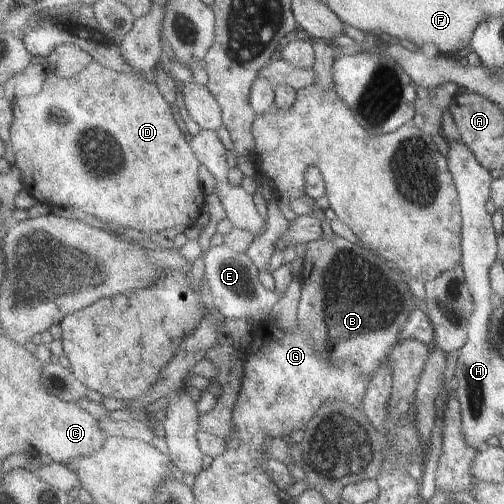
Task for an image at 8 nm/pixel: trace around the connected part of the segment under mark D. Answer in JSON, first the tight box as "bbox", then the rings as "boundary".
{"bbox":[11,62,205,232],"boundary":[[[94,62],[89,64],[83,72],[75,74],[73,78],[63,78],[55,72],[47,74],[45,84],[43,84],[43,92],[37,96],[29,96],[29,98],[21,98],[19,102],[13,104],[15,116],[13,126],[11,126],[11,138],[13,138],[13,146],[15,146],[15,156],[17,156],[17,166],[27,172],[27,176],[33,178],[33,186],[35,186],[35,196],[41,202],[47,204],[59,204],[59,206],[71,206],[71,208],[79,208],[91,216],[97,216],[105,222],[115,222],[115,226],[125,226],[125,228],[135,228],[141,232],[163,232],[175,226],[192,227],[199,220],[200,214],[205,212],[205,190],[199,182],[199,166],[202,163],[193,151],[190,138],[187,134],[181,132],[177,118],[173,114],[171,104],[163,98],[163,94],[159,92],[157,84],[152,81],[145,80],[145,77],[138,75],[135,71],[131,73],[116,72],[111,68]]]}

